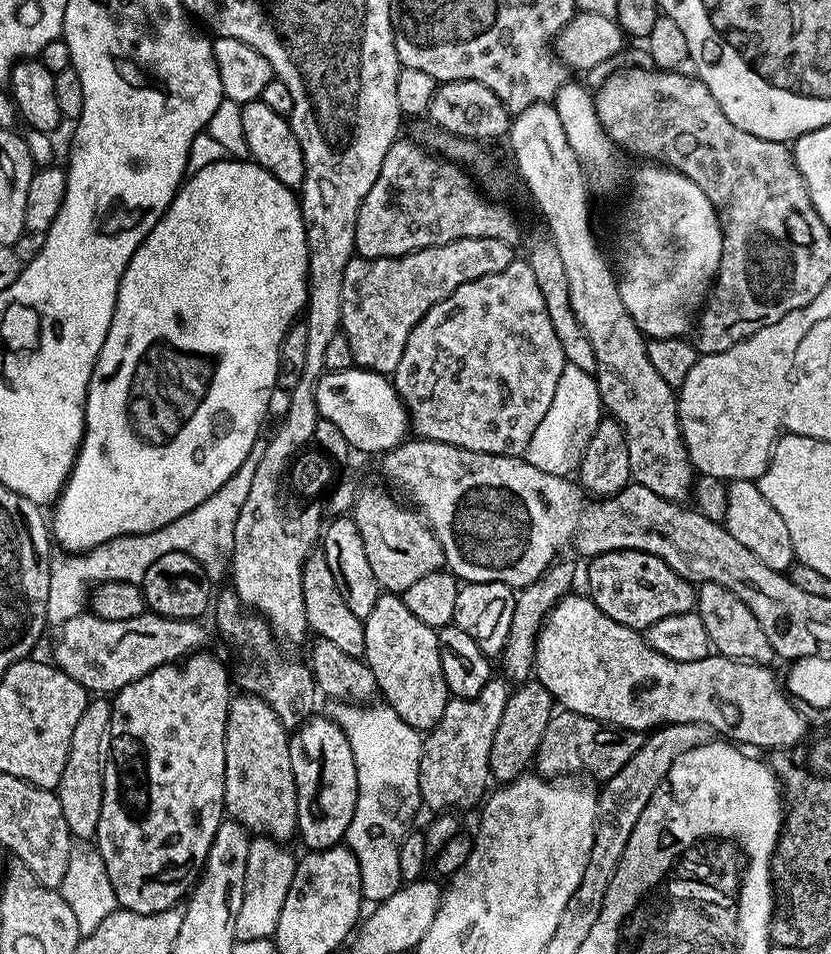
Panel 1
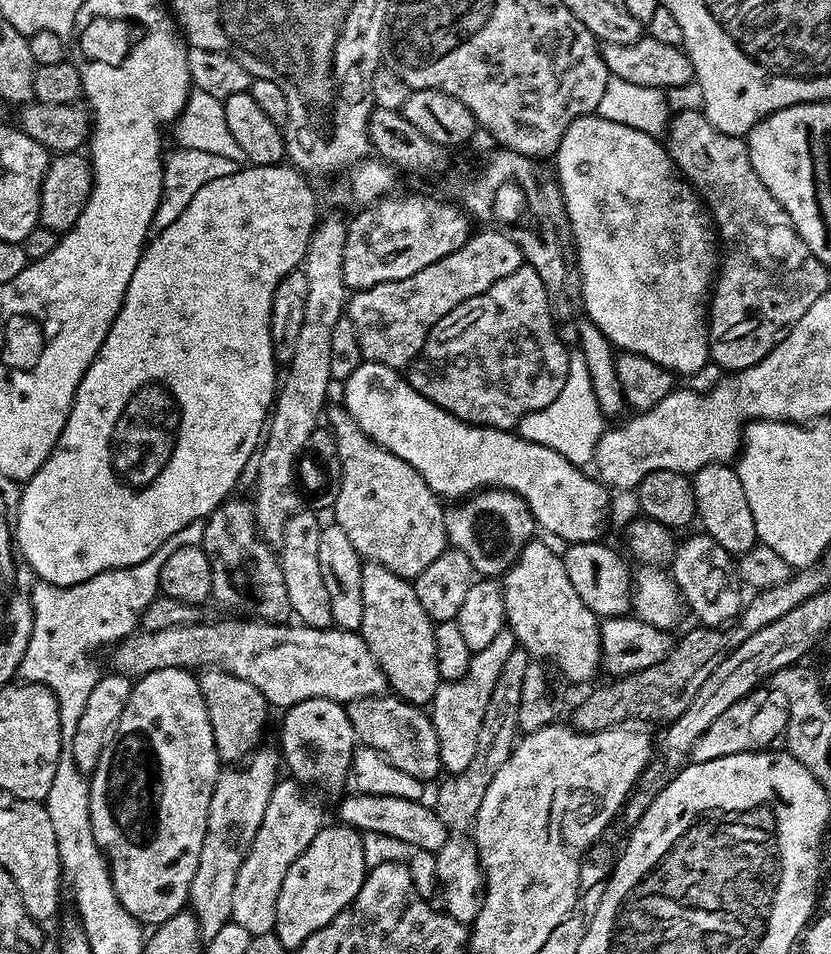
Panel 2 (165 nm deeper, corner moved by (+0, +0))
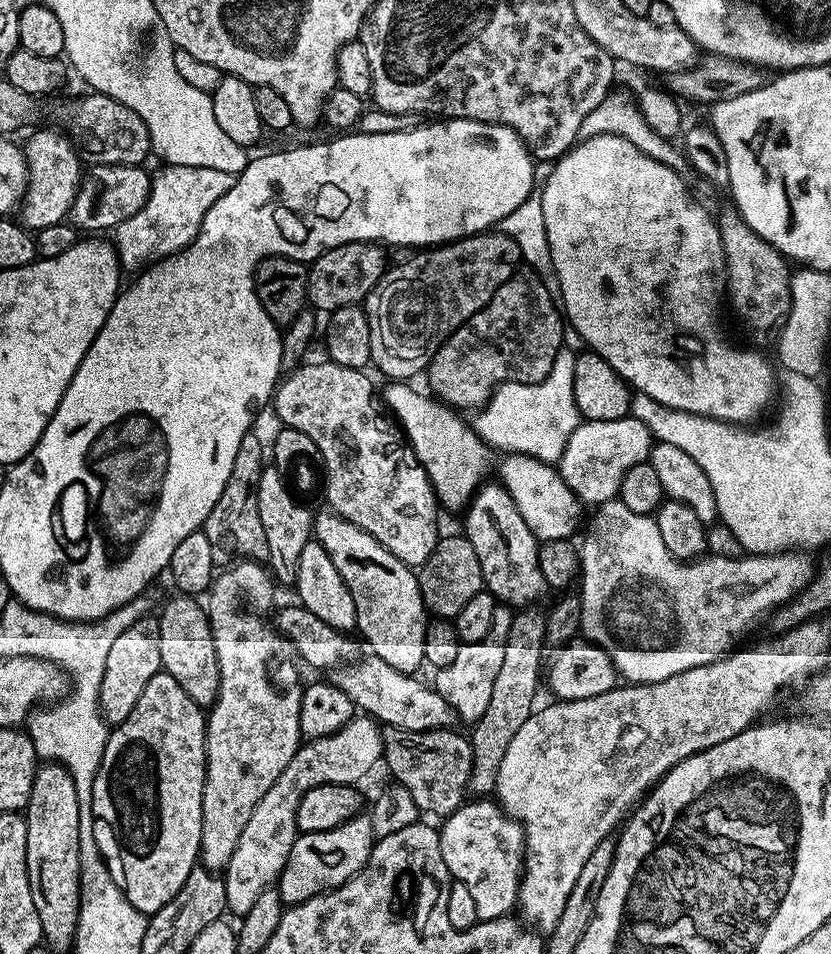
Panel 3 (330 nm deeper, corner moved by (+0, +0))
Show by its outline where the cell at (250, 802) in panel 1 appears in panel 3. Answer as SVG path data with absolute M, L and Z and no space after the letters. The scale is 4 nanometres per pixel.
M176 594L173 597L173 600L158 612L162 669L170 674L170 678L174 678L174 682L178 682L178 686L182 686L182 690L186 690L186 694L190 694L190 698L194 698L196 704L208 710L216 701L220 685L218 654L214 650L208 613L199 599L187 594Z

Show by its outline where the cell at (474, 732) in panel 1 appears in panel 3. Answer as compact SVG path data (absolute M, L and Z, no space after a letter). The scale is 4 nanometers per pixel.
M497 603L494 615L490 621L490 634L482 638L482 642L461 644L458 655L450 666L435 669L434 687L456 714L457 721L465 720L468 726L476 724L482 714L486 714L486 706L490 703L490 694L494 687L494 677L502 667L502 658L506 651L506 638L510 638L510 622L514 612L509 605Z

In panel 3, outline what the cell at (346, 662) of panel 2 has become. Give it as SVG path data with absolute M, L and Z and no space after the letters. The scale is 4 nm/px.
M368 654L357 663L340 665L331 673L330 683L338 686L338 690L342 690L342 694L346 694L346 698L350 698L363 715L372 717L381 725L411 732L451 729L457 719L446 698L442 698L435 687L428 685L427 688L422 681L416 679L420 678L394 670L394 666L386 666L382 658Z

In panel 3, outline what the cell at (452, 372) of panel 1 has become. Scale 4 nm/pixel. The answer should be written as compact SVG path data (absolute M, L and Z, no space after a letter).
M517 271L515 276L498 286L494 298L490 298L478 314L458 326L458 330L454 330L454 334L450 334L450 338L446 338L444 345L434 354L426 369L428 384L432 387L431 395L456 410L479 410L502 384L541 384L546 374L550 374L554 358L564 348L565 327L565 317L550 298L550 290L546 290L539 272Z

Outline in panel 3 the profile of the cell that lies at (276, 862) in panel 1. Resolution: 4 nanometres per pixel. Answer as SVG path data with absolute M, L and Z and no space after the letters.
M363 714L353 716L350 722L346 722L346 726L342 726L334 734L301 743L294 758L290 758L289 764L286 765L286 770L278 774L278 782L274 782L274 786L270 786L270 790L262 794L258 806L254 806L250 822L246 822L246 827L238 837L234 855L230 857L227 868L223 869L229 913L233 912L236 918L243 918L250 906L254 906L258 894L262 894L262 890L273 887L279 881L286 866L286 858L290 858L290 850L298 835L296 811L306 790L314 790L314 786L323 784L359 785L359 780L376 763L381 763L383 755L384 733L381 725L372 717Z

